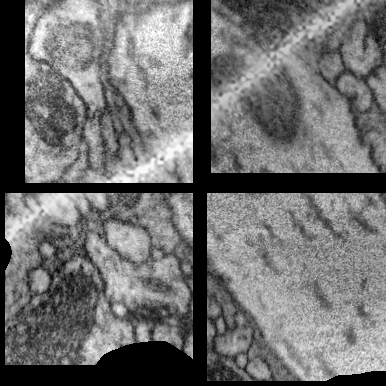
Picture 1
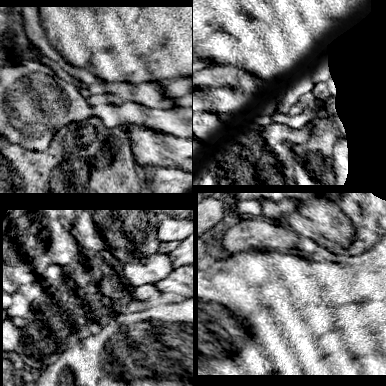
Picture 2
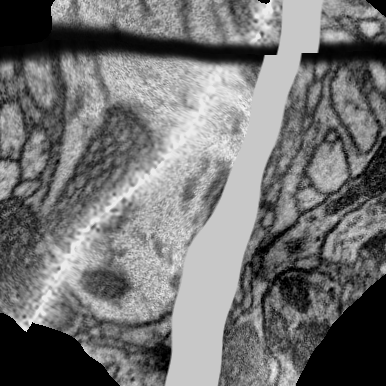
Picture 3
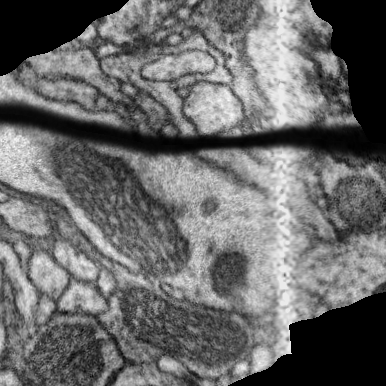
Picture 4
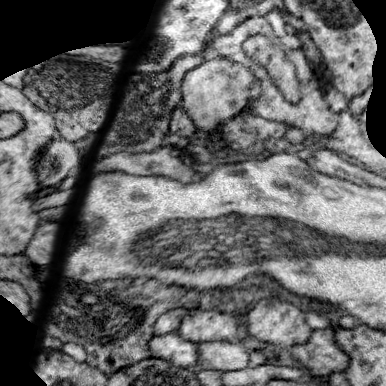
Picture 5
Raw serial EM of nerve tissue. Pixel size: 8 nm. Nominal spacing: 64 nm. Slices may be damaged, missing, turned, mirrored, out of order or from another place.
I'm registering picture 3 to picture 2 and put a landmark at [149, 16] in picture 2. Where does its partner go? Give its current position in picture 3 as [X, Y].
[146, 209]

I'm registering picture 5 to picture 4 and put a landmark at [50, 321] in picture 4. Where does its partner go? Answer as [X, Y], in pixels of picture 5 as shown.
[191, 382]

